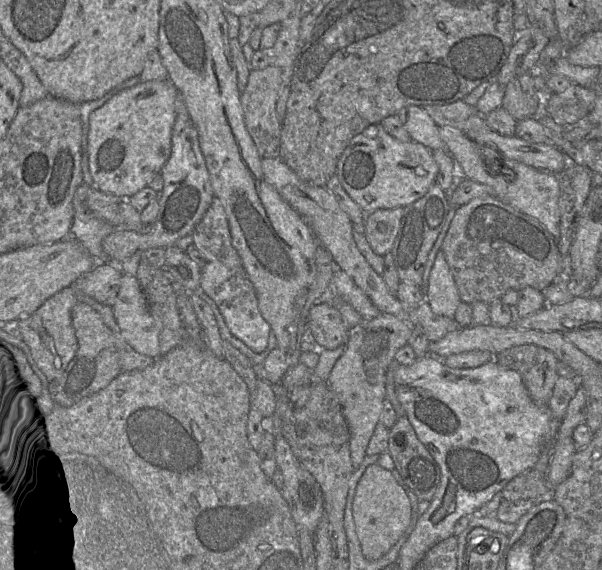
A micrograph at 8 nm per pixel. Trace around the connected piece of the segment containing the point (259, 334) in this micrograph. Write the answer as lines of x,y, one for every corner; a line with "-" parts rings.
213,197
205,215
195,226
192,237
194,246
204,259
200,290
216,303
233,336
255,353
264,351
271,328
260,313
255,289
246,274
240,256
232,245
228,219
219,198

